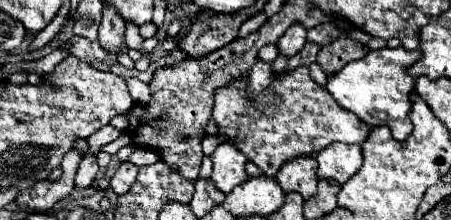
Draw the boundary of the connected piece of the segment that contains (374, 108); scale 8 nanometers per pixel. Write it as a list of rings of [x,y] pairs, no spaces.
[[[385,47],[379,51],[369,51],[363,59],[349,61],[343,69],[329,75],[327,91],[343,109],[355,113],[369,127],[387,125],[393,137],[397,141],[403,141],[413,129],[407,113],[411,105],[409,93],[415,89],[415,81],[407,75],[407,69],[413,63],[417,63],[419,57],[421,57],[419,51],[407,51],[403,47],[399,49]]]

